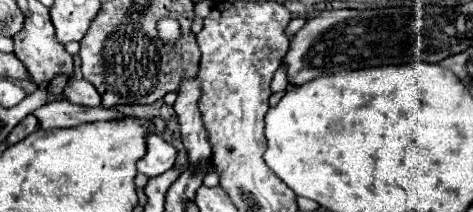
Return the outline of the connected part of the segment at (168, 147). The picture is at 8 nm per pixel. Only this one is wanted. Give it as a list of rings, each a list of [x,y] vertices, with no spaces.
[[[152,134],[152,136],[148,136],[148,152],[138,162],[138,172],[146,174],[148,178],[160,176],[174,166],[176,156],[178,156],[178,152],[172,144],[168,144],[158,134]]]

